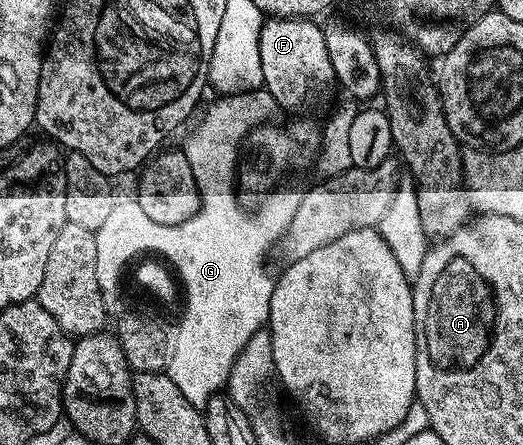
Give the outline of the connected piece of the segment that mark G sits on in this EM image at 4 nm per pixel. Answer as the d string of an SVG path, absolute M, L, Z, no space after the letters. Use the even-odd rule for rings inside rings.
M265 87L253 89L247 93L231 93L217 98L215 105L206 109L202 122L194 129L194 134L184 144L184 152L188 163L192 163L192 175L196 175L196 185L200 191L202 206L192 219L175 225L154 223L152 218L142 210L137 199L119 200L108 214L108 220L96 230L96 272L99 279L99 291L103 293L103 303L107 307L119 304L118 280L122 277L122 268L129 266L141 253L159 253L167 257L178 268L177 276L186 287L186 306L188 319L181 323L178 336L179 350L176 356L172 376L176 387L184 394L188 403L205 407L213 397L219 396L227 388L230 372L248 339L256 335L269 322L270 300L274 290L275 278L266 270L266 248L274 244L285 234L290 226L290 214L298 206L298 197L290 193L274 191L265 198L266 201L254 217L246 217L244 210L238 206L239 190L236 188L236 174L240 164L240 150L253 129L267 124L276 113L272 95Z

